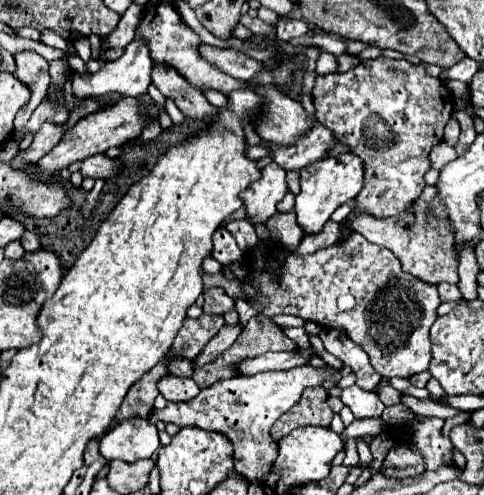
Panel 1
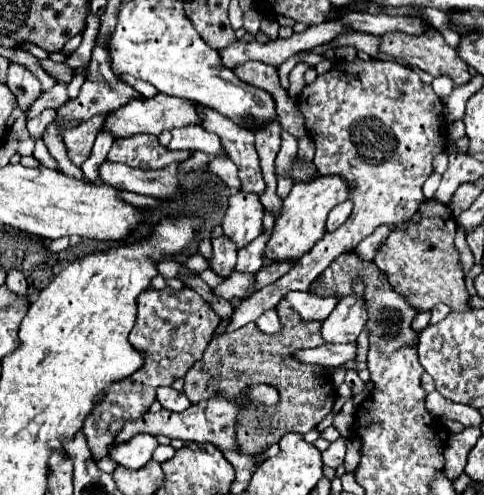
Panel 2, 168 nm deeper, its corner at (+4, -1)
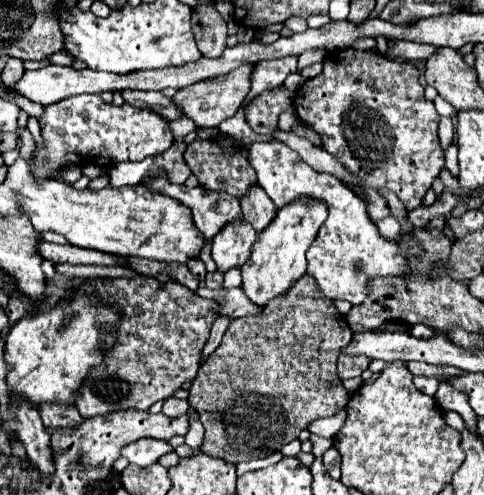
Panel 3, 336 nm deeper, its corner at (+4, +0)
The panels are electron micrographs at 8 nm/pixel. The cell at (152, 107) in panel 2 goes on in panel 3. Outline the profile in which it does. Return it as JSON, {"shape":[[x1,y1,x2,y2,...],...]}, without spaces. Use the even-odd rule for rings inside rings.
{"shape":[[244,64,244,66,224,74,224,76,216,76,216,78,208,78,208,80,196,82,196,84,192,84,188,88,178,90,174,100,176,100,176,104,182,106,184,114,196,122,196,126,200,126,200,128,214,128,222,120,234,116,236,110,242,106,248,90,250,90,252,68,254,68,252,64]]}

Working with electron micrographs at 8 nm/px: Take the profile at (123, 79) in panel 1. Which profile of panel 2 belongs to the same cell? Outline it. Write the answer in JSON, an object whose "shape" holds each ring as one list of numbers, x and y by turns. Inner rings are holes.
{"shape":[[58,83,54,89,50,89,50,91,42,91,40,99,32,105,32,109,28,109,26,117,32,119,32,117,40,115,42,109,46,109,46,107,58,109,58,107,62,107,66,101,68,101,68,83]]}

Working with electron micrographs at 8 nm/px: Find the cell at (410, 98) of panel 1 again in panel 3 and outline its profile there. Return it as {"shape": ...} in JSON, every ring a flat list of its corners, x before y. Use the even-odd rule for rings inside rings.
{"shape":[[354,48,330,52,322,64,322,74,306,80,294,96,298,118,310,124,322,136,322,146,326,152,336,156,348,170,360,176,362,184,368,188,366,208,374,222,388,216,388,206,378,194,380,188,396,192,408,210,418,208,432,180,444,166,444,156,438,142,438,112,434,110,434,104,424,98,424,88,418,82,418,68,412,62,400,64,382,58,376,50,360,52]]}

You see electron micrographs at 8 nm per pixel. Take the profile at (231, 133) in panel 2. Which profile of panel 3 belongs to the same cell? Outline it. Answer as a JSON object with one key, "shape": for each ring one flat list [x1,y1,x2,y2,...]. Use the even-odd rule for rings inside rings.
{"shape":[[260,186,252,188,252,192,248,192,248,196,244,196,242,204,242,214,244,220,248,220,248,224,256,230,262,232,276,216,278,208,272,204,272,200,268,200,268,196,264,196,264,190]]}

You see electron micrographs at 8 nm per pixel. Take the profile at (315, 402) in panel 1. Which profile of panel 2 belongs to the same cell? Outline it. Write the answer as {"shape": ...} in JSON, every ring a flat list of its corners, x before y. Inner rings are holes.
{"shape":[[284,299,278,303,278,315,284,329,276,335,262,333,256,323,244,325,244,329,238,329,236,333,216,335,204,351,202,359,196,361,184,377,184,393,192,403,204,401,216,393,236,397,252,383,270,383,280,389,280,405,274,405,272,409,254,407,252,411,248,411,248,417,244,417,244,421,242,417,238,421,240,451,248,455,264,453,272,443,278,443,284,433,308,433,330,413,336,397,334,389,330,387,330,377,320,377,322,367,300,365,300,361,292,357,296,349,324,345,320,337,322,323,304,323]]}

